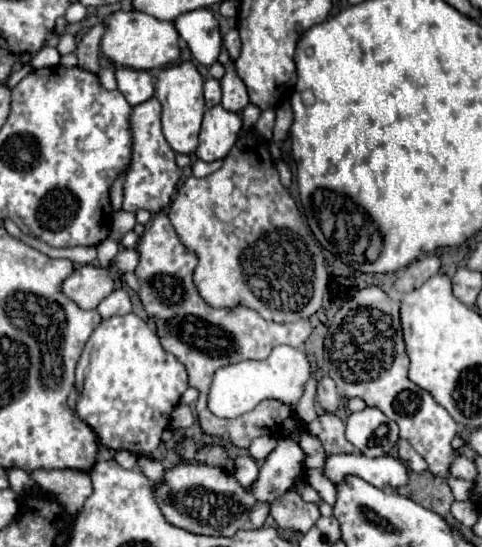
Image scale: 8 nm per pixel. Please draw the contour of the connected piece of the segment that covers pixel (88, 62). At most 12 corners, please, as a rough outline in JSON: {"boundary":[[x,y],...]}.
{"boundary":[[106,24],[86,32],[76,48],[78,64],[98,74],[100,40]]}

